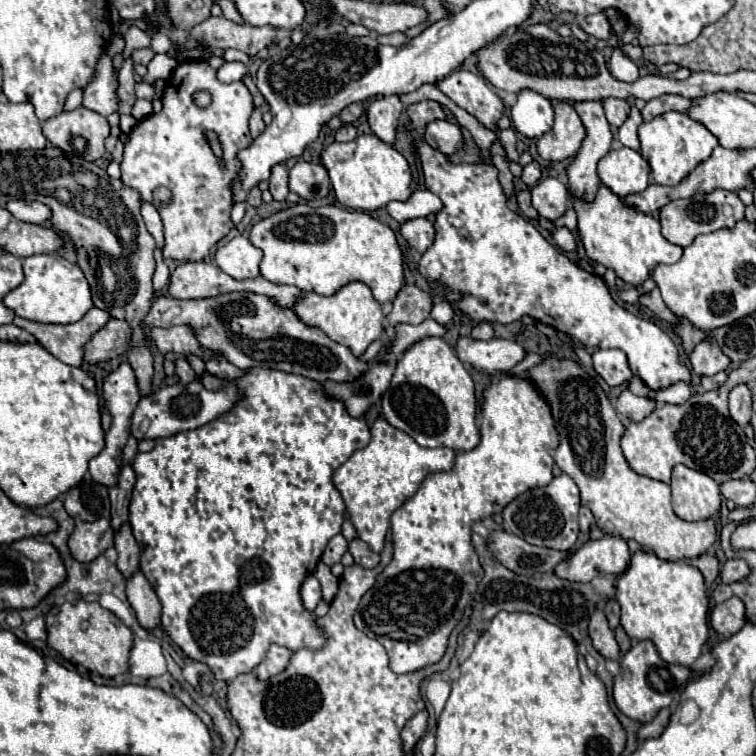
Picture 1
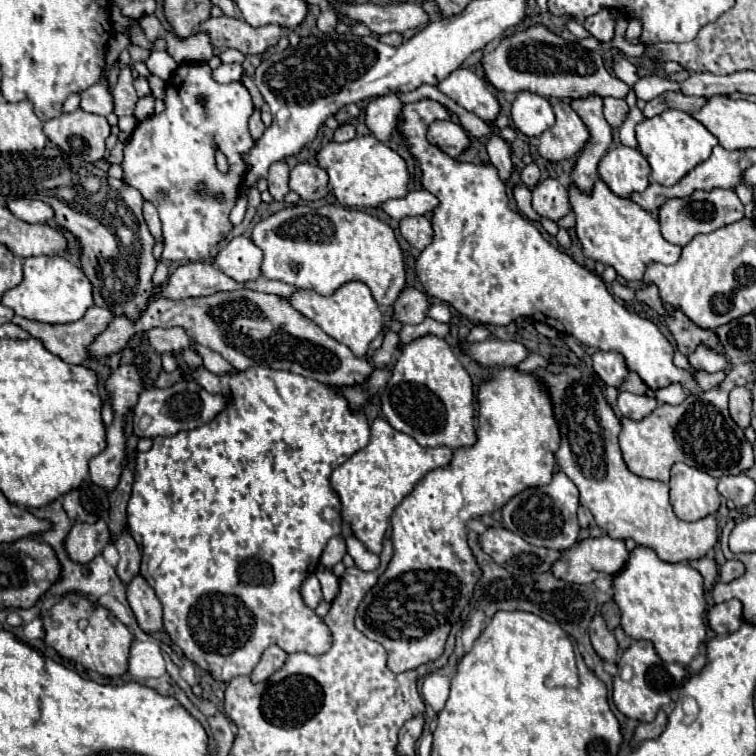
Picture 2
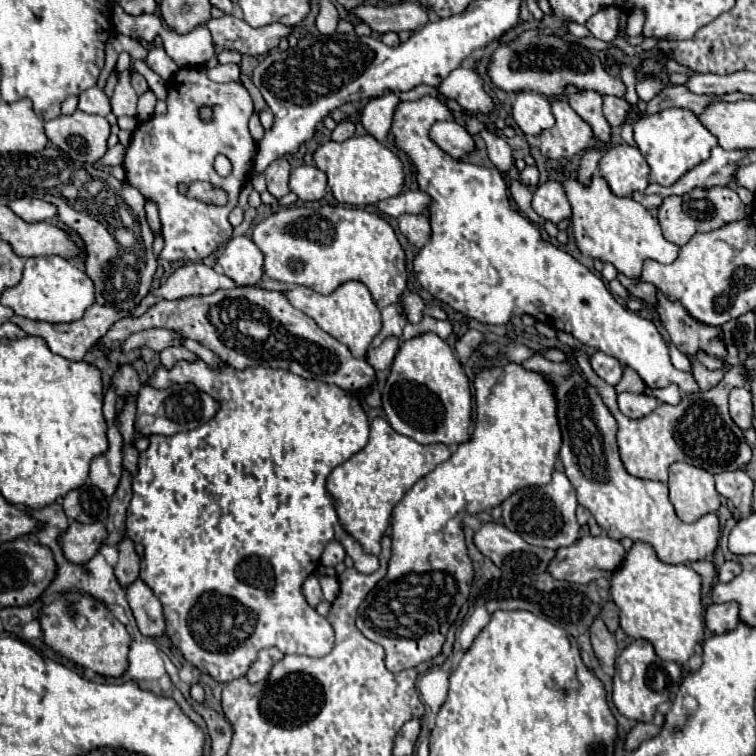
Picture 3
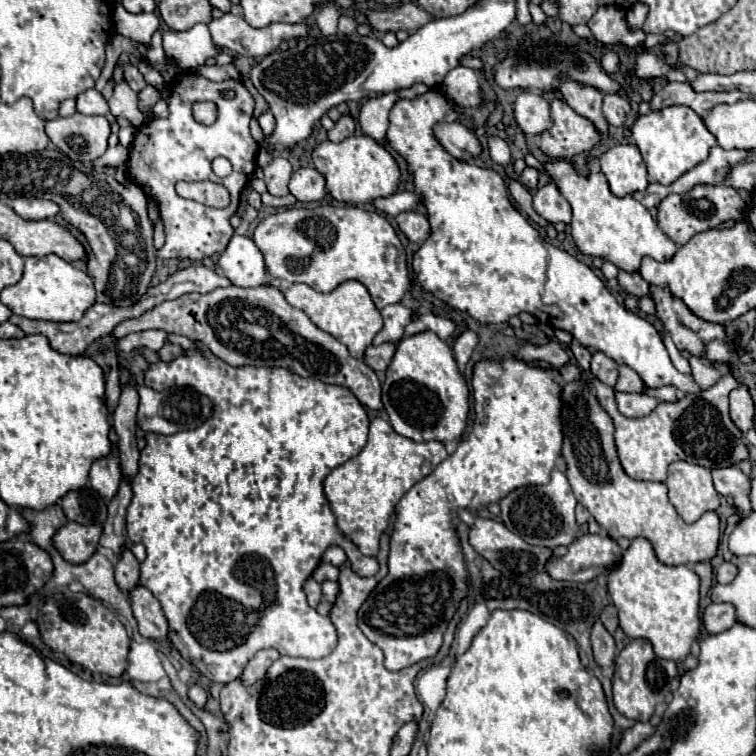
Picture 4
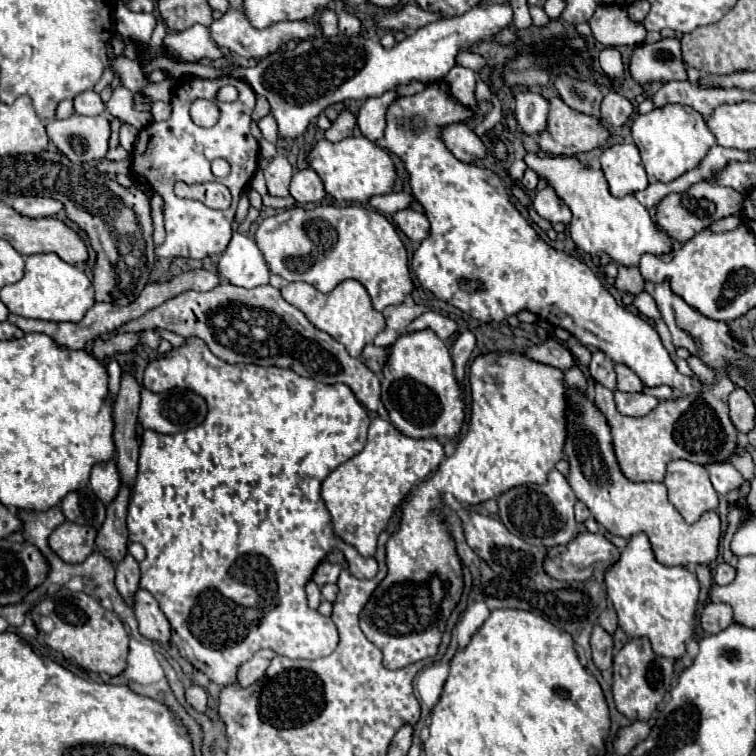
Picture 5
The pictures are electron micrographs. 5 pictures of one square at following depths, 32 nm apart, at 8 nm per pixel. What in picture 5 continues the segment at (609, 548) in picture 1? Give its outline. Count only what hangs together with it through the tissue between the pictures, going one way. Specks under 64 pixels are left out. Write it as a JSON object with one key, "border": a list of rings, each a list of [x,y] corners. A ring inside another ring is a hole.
{"border":[[[580,532],[568,544],[550,548],[544,558],[544,570],[556,580],[588,580],[596,564],[612,564],[620,550],[600,532]]]}

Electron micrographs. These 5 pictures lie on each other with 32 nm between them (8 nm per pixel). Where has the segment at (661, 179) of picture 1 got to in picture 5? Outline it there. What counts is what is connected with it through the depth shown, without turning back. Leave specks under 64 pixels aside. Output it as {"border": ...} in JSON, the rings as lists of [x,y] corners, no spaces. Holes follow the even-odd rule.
{"border":[[[666,104],[664,108],[654,108],[650,114],[638,114],[632,122],[632,140],[640,150],[648,176],[660,182],[672,182],[684,172],[696,168],[706,156],[708,148],[716,144],[704,116],[682,104]]]}

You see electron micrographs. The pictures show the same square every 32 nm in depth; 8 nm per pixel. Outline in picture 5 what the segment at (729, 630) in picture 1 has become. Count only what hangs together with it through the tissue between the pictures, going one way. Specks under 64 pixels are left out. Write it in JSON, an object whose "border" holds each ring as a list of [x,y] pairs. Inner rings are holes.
{"border":[[[706,604],[700,614],[700,626],[708,634],[716,634],[730,626],[732,620],[732,608],[728,604]]]}

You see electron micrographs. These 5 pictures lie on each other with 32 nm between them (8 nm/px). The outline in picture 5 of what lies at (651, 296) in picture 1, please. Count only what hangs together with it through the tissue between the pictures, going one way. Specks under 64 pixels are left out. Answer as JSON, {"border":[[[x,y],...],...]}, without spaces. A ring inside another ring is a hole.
{"border":[[[616,264],[616,266],[618,266],[618,276],[616,276],[614,286],[622,292],[628,292],[628,294],[642,292],[644,278],[642,278],[640,270],[636,266],[632,266],[632,268],[624,268],[622,264]]]}

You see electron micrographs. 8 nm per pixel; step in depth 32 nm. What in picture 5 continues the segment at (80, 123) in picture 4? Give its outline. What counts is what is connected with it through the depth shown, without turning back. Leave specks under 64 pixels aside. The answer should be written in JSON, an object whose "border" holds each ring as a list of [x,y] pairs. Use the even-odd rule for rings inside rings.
{"border":[[[78,116],[66,120],[52,120],[46,126],[48,138],[72,162],[86,162],[104,158],[108,152],[110,122],[104,116]]]}

